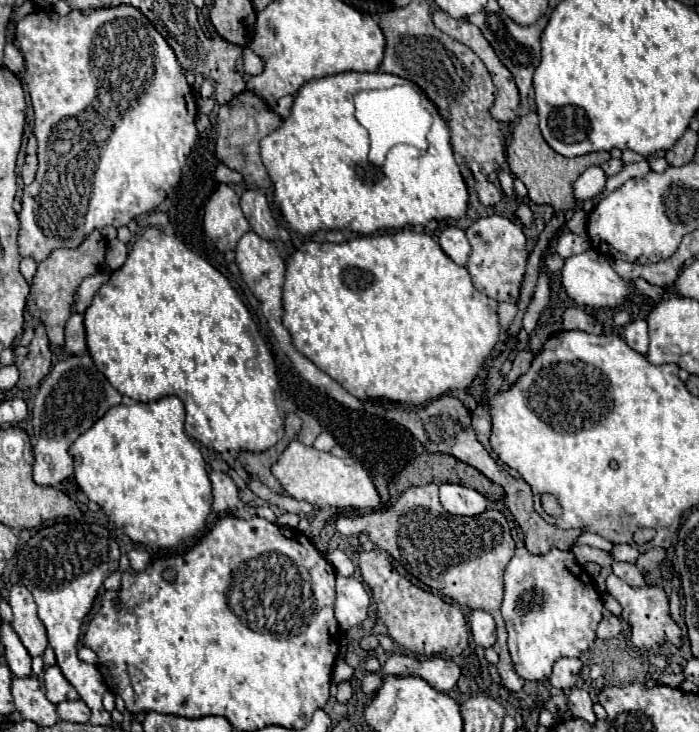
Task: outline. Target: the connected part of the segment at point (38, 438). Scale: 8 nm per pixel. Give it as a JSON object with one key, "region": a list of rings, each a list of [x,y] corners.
{"region":[[[68,355],[60,359],[52,371],[44,377],[40,383],[40,389],[34,397],[34,407],[32,407],[32,425],[34,425],[34,481],[38,485],[58,485],[64,479],[68,479],[74,473],[74,457],[70,455],[70,445],[94,425],[106,413],[106,409],[120,405],[122,395],[110,385],[110,381],[100,373],[92,361],[90,355]]]}

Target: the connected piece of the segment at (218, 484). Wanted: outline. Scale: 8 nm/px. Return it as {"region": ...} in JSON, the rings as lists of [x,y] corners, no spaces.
{"region":[[[212,471],[210,473],[210,481],[212,481],[212,493],[214,493],[214,503],[212,509],[216,513],[224,513],[224,511],[232,511],[240,497],[238,497],[238,487],[232,481],[230,475],[222,473],[222,471]]]}

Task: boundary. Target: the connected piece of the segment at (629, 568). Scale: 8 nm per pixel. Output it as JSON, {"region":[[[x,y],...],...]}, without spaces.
{"region":[[[614,561],[612,571],[614,571],[614,575],[618,575],[620,579],[628,583],[630,587],[634,587],[634,589],[646,585],[642,573],[636,569],[636,565],[632,565],[632,563]]]}

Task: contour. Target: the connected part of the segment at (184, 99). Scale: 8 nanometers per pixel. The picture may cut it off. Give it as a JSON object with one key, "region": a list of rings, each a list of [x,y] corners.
{"region":[[[128,5],[94,9],[88,17],[84,17],[80,11],[70,11],[66,17],[60,17],[56,11],[34,11],[16,23],[16,41],[26,61],[24,79],[26,79],[32,107],[34,107],[34,135],[38,139],[38,161],[40,161],[34,183],[24,187],[22,211],[18,213],[20,217],[18,249],[22,257],[32,257],[36,263],[40,263],[54,249],[60,249],[60,247],[76,249],[94,229],[102,229],[106,225],[114,225],[114,227],[128,225],[134,217],[152,211],[166,199],[168,191],[176,187],[176,183],[180,181],[182,165],[186,163],[186,157],[190,155],[190,149],[198,139],[198,131],[194,125],[196,99],[190,85],[186,83],[184,71],[178,65],[174,51],[168,47],[164,37],[152,27],[152,23],[138,9]]]}

